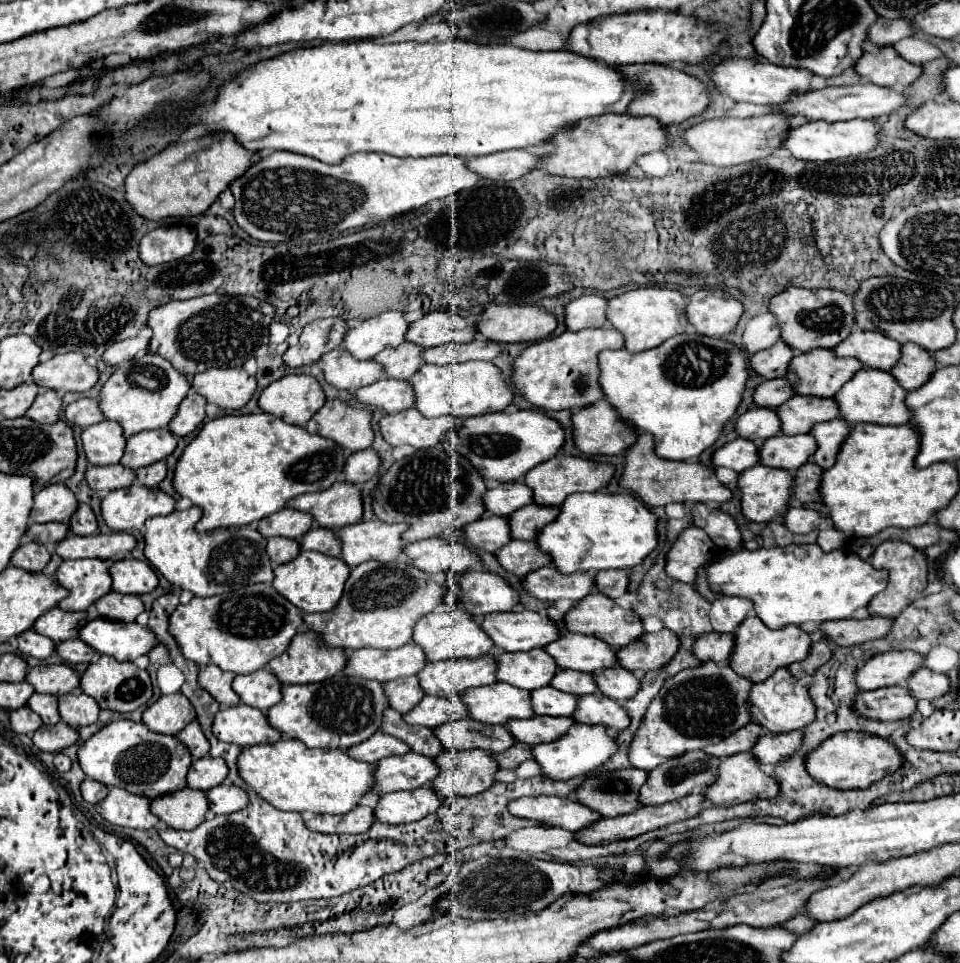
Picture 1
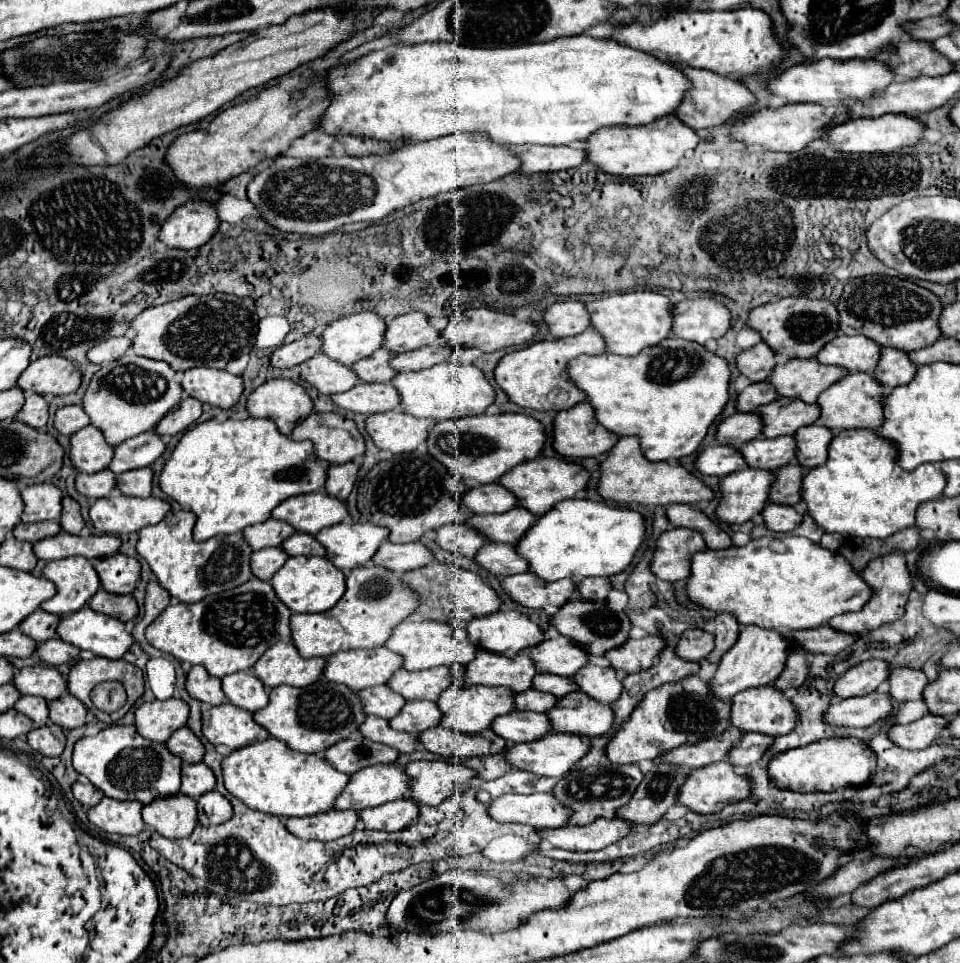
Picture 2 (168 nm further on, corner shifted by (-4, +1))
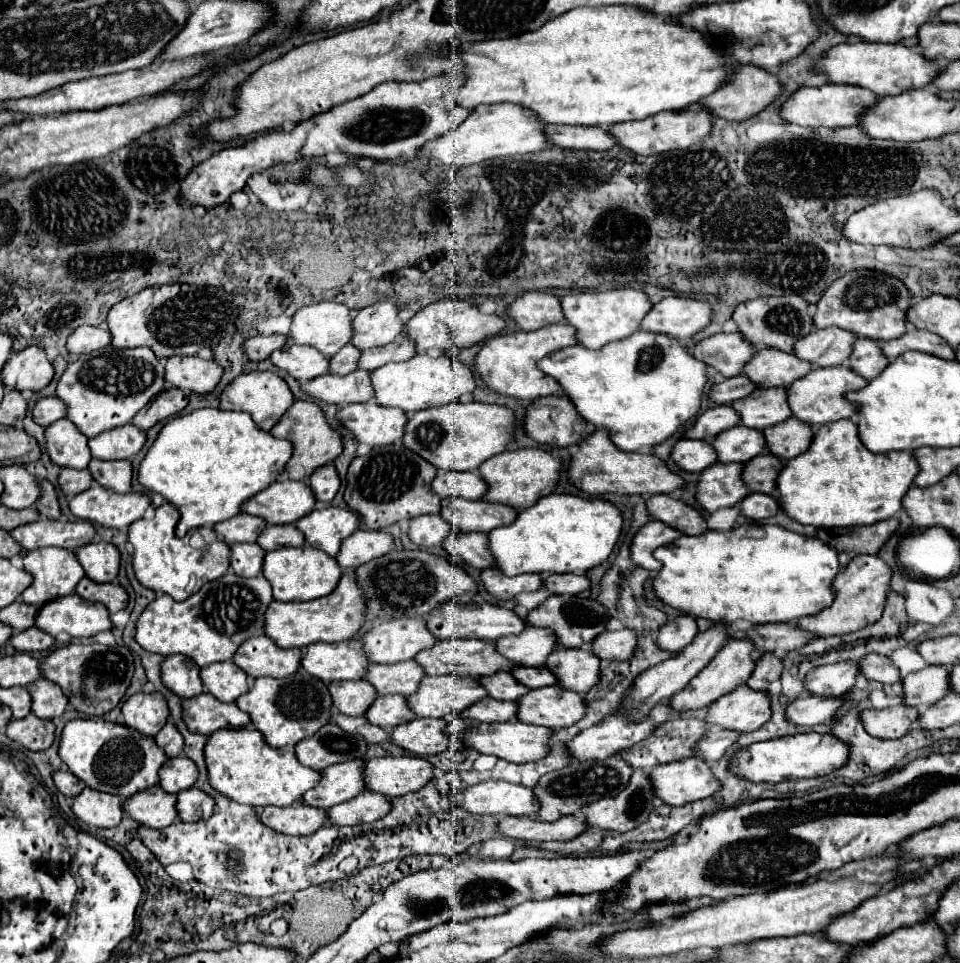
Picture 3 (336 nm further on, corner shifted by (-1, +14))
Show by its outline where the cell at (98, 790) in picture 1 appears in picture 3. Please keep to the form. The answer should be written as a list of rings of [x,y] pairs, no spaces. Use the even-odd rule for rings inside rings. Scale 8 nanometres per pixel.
[[[56,771],[54,773],[54,783],[58,787],[58,791],[66,797],[76,797],[80,791],[84,791],[84,781],[80,781],[76,775],[72,775],[70,771]]]

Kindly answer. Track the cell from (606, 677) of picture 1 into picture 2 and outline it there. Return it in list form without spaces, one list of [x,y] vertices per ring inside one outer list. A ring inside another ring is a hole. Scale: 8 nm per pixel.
[[[587,662],[587,666],[583,666],[583,670],[577,670],[577,674],[573,674],[571,678],[581,692],[589,694],[593,700],[601,704],[615,702],[615,698],[619,698],[623,690],[621,678],[611,666],[603,668],[603,666],[595,666]]]

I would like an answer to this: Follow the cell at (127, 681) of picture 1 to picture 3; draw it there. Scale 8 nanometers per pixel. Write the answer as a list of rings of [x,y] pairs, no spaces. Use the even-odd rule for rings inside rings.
[[[70,643],[48,655],[48,659],[42,663],[42,673],[46,679],[62,687],[62,691],[70,699],[72,709],[86,715],[102,717],[110,713],[124,697],[134,673],[134,657],[126,645],[106,647],[100,643]]]

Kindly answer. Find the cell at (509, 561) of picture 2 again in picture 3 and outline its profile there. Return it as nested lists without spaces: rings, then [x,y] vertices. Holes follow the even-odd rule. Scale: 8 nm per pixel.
[[[456,531],[444,541],[444,547],[454,557],[464,559],[472,567],[486,569],[486,567],[496,565],[488,547],[488,535],[484,533],[458,533]]]

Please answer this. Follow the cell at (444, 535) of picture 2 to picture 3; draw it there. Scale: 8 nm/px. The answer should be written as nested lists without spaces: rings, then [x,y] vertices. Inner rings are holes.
[[[420,515],[420,517],[412,519],[410,531],[408,531],[410,539],[416,545],[424,545],[424,547],[442,545],[444,539],[452,533],[454,533],[454,529],[450,529],[448,523],[444,523],[444,517],[440,517],[440,515]]]

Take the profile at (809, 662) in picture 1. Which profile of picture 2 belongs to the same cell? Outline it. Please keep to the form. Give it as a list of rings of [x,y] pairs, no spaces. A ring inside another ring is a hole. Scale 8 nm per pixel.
[[[805,650],[791,652],[791,656],[787,656],[783,674],[773,682],[773,686],[779,692],[785,692],[789,688],[799,688],[805,682],[807,674],[809,674],[809,658],[811,656]]]

